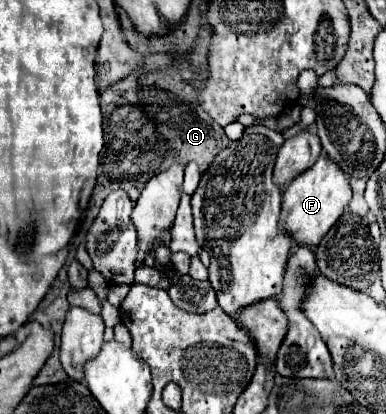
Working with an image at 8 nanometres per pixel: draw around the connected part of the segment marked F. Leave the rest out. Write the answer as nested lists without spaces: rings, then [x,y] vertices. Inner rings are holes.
[[[321,156],[305,174],[299,174],[283,190],[283,210],[281,210],[281,230],[289,232],[295,244],[315,248],[327,230],[341,218],[351,200],[351,188],[345,172],[337,168],[327,156]]]

